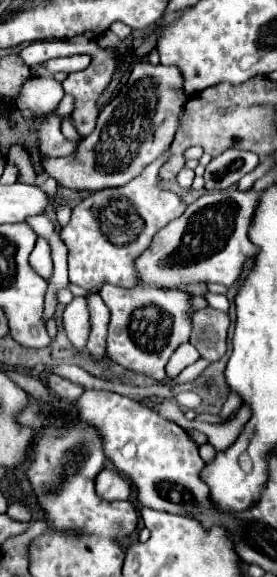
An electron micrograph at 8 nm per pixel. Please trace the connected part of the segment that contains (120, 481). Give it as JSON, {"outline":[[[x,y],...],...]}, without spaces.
{"outline":[[[102,470],[96,478],[96,494],[104,500],[128,500],[132,484],[116,470]]]}

